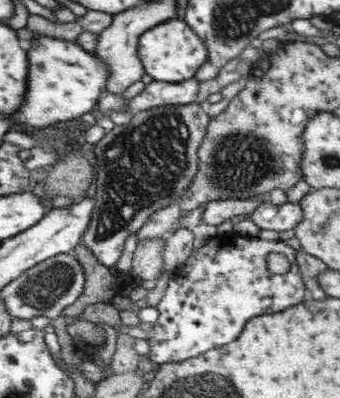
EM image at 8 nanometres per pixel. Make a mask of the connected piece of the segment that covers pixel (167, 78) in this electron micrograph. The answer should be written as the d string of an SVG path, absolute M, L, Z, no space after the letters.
M172 19L150 30L139 40L139 56L154 81L165 83L181 83L194 78L199 68L207 62L210 52L202 37L187 23L186 20Z

